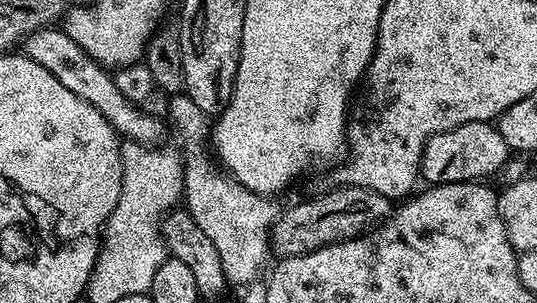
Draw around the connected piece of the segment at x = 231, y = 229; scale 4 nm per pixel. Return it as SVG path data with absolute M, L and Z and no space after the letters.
M183 92L173 93L168 102L168 116L172 119L172 126L177 138L182 144L180 147L184 166L184 189L182 202L188 214L194 217L194 222L198 228L205 232L214 243L214 248L218 251L218 256L222 259L222 268L229 283L233 285L245 286L256 279L260 273L269 265L268 258L271 255L271 229L276 223L276 218L280 211L271 197L258 194L252 189L245 188L239 181L231 175L224 173L215 162L210 149L211 121L210 116L202 112L202 108L194 103L194 100Z

